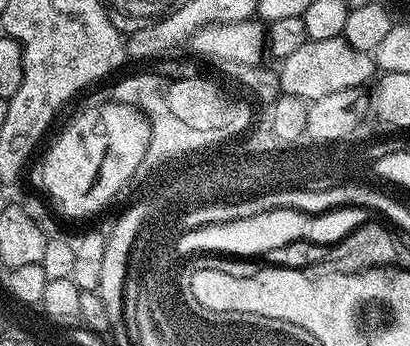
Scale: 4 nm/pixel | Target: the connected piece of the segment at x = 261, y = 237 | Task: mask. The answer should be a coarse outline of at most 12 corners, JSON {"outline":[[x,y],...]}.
{"outline":[[273,209],[191,227],[186,255],[258,259],[297,240],[334,247],[372,217]]}

